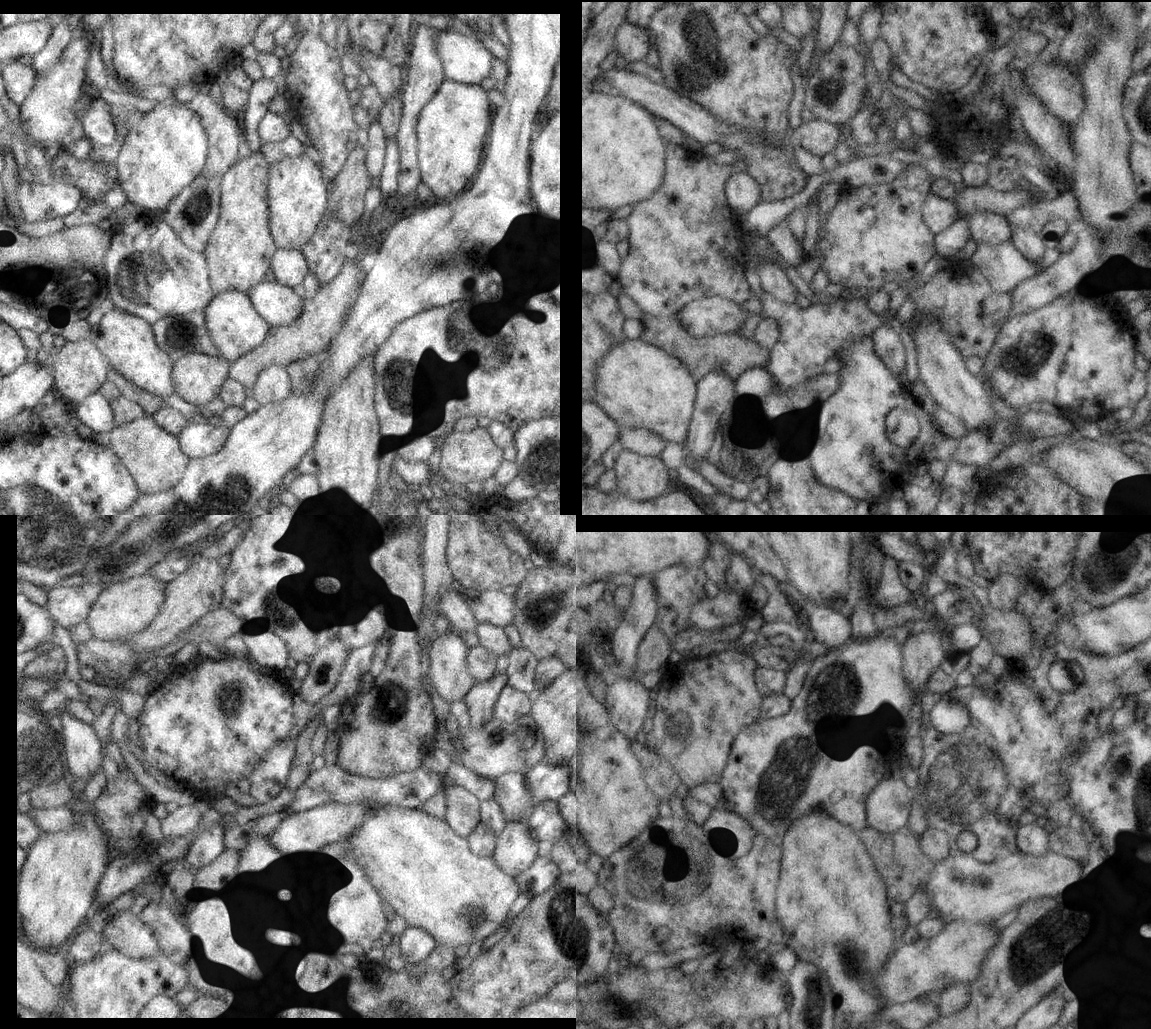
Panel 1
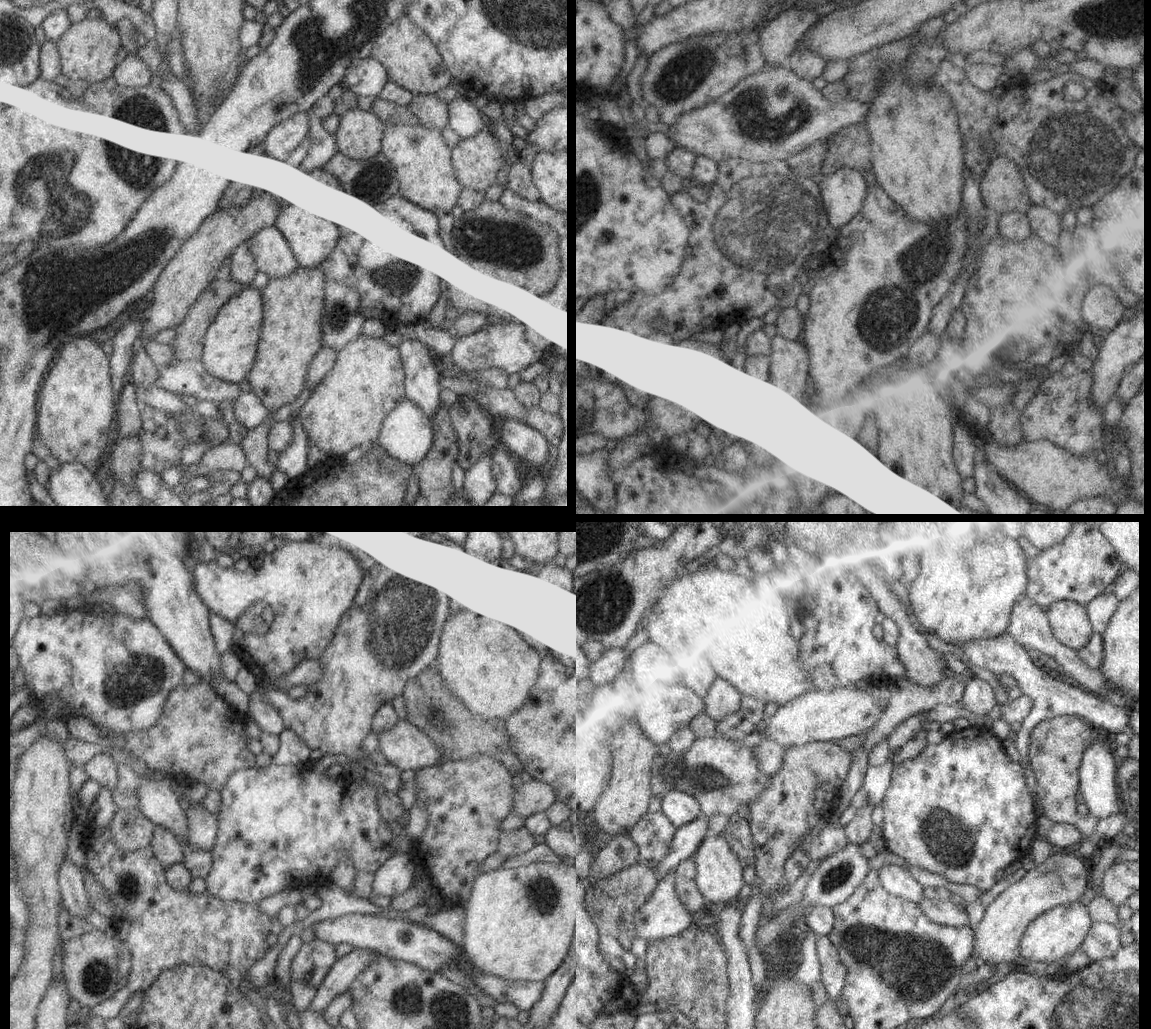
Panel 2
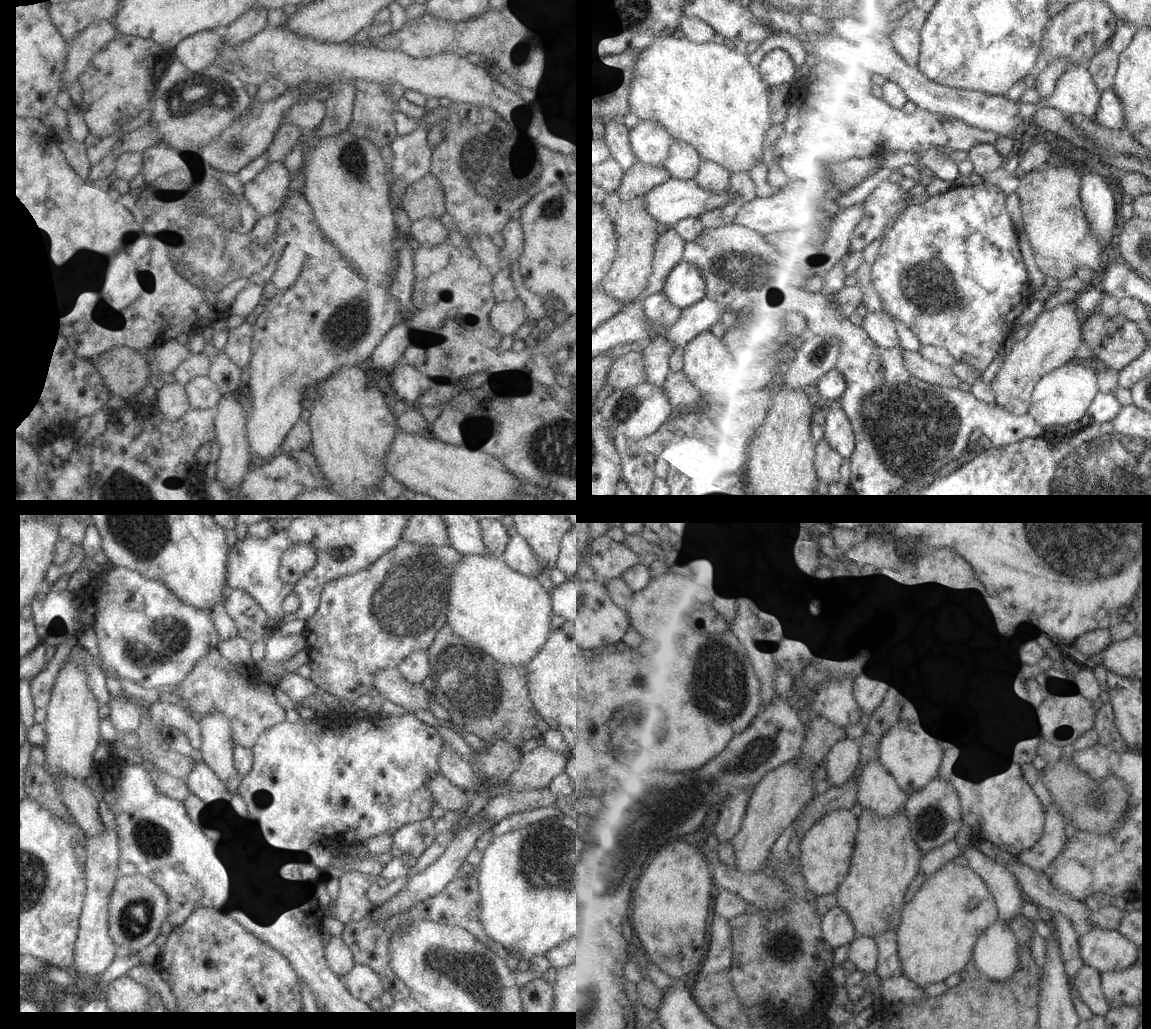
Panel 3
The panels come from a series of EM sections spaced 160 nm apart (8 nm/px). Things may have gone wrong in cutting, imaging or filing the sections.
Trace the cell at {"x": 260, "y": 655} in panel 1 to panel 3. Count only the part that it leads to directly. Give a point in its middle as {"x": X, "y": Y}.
{"x": 880, "y": 329}

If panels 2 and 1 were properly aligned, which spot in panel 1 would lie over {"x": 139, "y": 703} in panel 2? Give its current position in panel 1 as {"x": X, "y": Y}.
{"x": 1017, "y": 337}

